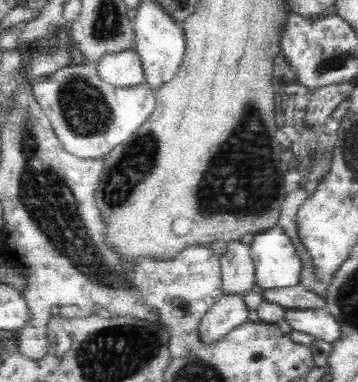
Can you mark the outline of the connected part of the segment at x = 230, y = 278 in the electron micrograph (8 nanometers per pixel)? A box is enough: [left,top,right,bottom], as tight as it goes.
[219,240,255,294]

